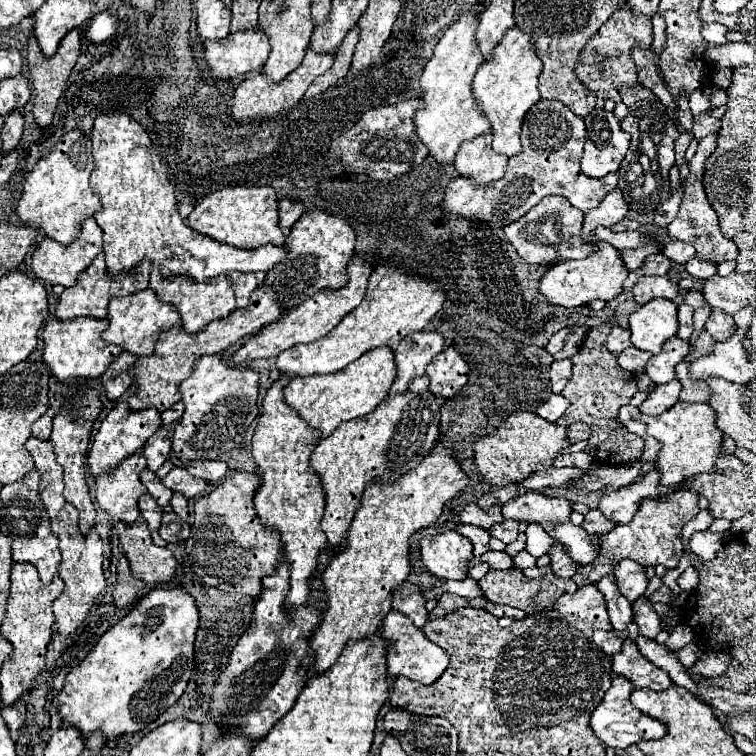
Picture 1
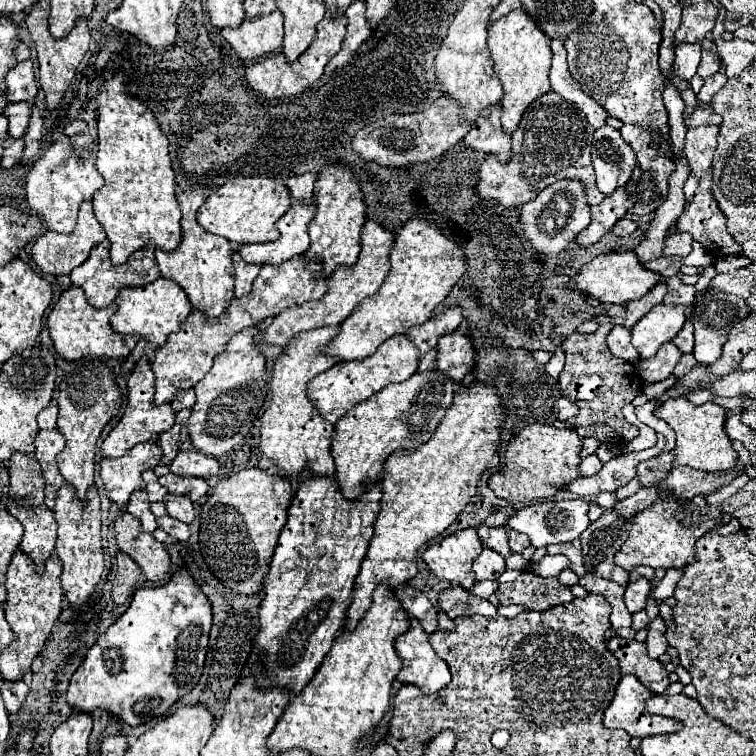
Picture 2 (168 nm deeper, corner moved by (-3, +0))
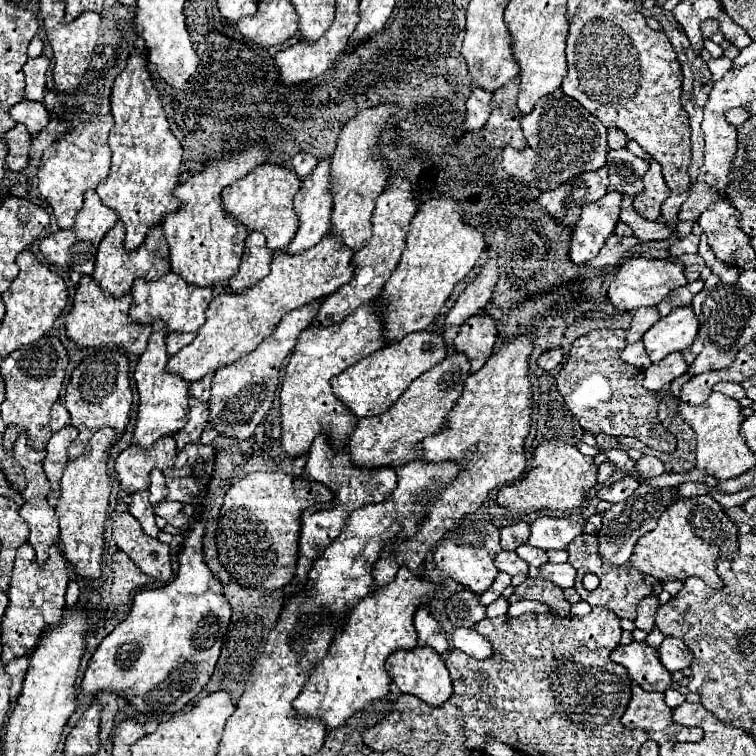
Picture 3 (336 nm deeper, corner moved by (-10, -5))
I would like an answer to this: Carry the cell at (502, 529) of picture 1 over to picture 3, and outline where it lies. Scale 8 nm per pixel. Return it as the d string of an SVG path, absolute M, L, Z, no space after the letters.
M528 543L520 545L520 549L516 549L516 553L520 559L524 559L528 565L534 565L534 567L542 567L544 563L548 563L548 553L542 549L536 549Z

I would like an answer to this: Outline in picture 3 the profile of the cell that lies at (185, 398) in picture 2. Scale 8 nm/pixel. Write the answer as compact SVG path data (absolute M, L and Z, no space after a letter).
M208 373L208 375L202 377L200 381L192 383L192 385L190 385L190 393L192 393L196 399L200 399L200 401L208 401L208 399L210 399L210 383L212 383L212 377L214 377L214 373Z

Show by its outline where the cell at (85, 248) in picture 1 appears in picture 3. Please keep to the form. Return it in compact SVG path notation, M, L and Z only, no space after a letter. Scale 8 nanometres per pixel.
M88 189L84 193L84 207L78 211L76 221L70 229L60 229L54 235L48 235L46 239L40 241L40 251L42 255L56 267L64 271L78 271L82 275L92 275L94 271L94 261L96 261L96 251L102 241L102 237L112 229L112 225L118 221L118 215L112 213L110 207L102 205L100 197L96 195L94 189Z

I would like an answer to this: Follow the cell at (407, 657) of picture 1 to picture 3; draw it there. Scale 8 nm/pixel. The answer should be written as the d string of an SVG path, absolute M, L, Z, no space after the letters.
M416 647L412 651L396 651L388 657L386 669L390 673L390 679L398 685L402 693L410 693L426 701L430 707L440 707L448 701L452 695L452 679L448 675L448 669L440 655L428 647Z

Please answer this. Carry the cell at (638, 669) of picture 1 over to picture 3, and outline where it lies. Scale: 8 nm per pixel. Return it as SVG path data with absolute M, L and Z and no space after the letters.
M632 641L630 645L618 645L612 651L612 661L626 667L630 679L634 679L646 691L670 689L670 673L660 663L656 647L648 643Z

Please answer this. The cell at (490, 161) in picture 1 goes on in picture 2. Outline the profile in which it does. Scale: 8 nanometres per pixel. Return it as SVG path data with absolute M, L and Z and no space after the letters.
M497 106L497 112L493 112L489 120L475 124L465 134L463 142L481 154L497 156L501 164L507 164L511 156L511 138L501 132L501 106Z

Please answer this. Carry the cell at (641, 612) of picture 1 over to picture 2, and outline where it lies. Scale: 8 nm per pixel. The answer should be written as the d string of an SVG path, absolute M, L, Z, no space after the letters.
M655 616L655 620L649 624L649 638L647 638L647 652L651 658L659 658L667 650L667 640L665 640L665 622L661 616Z

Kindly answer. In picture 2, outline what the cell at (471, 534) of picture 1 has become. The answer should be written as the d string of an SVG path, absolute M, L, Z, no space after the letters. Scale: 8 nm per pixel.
M483 544L483 552L473 562L473 570L477 574L477 580L497 580L505 572L505 558Z

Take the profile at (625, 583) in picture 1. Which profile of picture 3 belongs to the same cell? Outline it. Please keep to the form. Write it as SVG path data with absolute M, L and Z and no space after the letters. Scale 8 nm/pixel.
M650 595L646 597L642 603L640 603L640 609L638 609L638 619L634 621L638 629L644 629L646 633L650 633L654 629L654 615L658 611L660 603L658 603L658 597L656 595Z

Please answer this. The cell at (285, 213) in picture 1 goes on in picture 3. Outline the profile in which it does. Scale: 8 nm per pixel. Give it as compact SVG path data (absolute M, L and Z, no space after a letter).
M300 151L296 157L292 157L292 165L300 179L304 179L316 167L316 163L318 163L318 159L308 151Z

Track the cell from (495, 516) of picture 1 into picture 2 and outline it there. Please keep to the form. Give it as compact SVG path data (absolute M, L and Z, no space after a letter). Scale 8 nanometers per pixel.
M479 524L477 526L477 534L481 538L483 544L487 544L489 548L497 550L501 556L509 556L511 554L511 548L507 544L507 530L505 526L485 526L485 524Z

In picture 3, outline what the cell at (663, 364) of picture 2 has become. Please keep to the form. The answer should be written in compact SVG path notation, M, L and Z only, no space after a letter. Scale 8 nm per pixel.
M672 353L666 359L662 359L660 363L652 363L646 371L644 371L644 387L652 389L652 391L660 391L664 385L672 383L676 377L684 375L688 369L682 353Z

